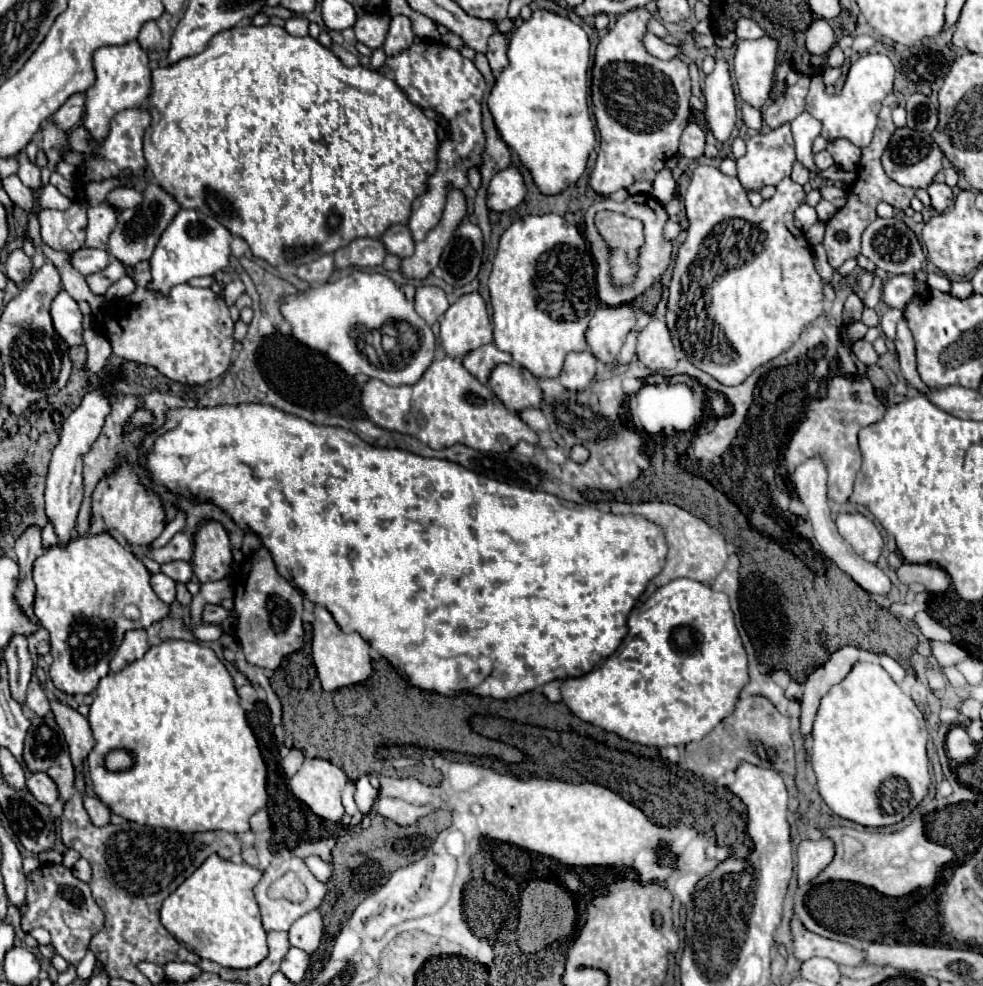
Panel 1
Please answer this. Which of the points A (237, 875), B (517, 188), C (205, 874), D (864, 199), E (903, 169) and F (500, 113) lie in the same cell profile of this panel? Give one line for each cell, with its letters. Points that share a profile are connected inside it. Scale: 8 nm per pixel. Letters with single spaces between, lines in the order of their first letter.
A C
B
D
E
F

